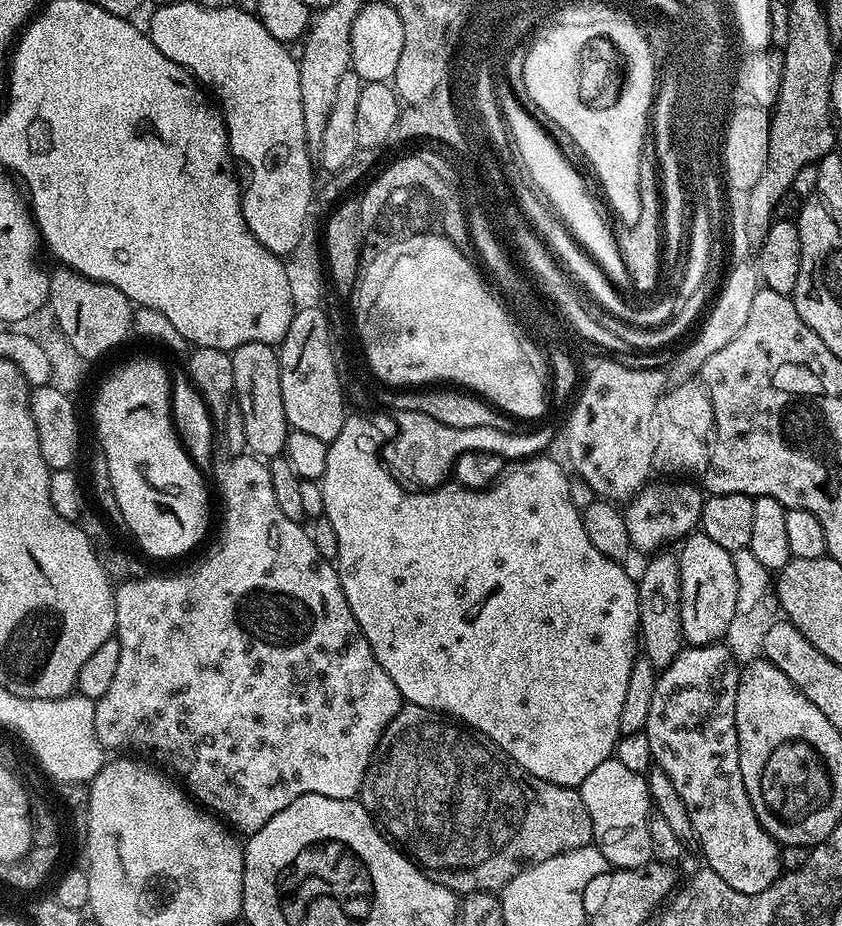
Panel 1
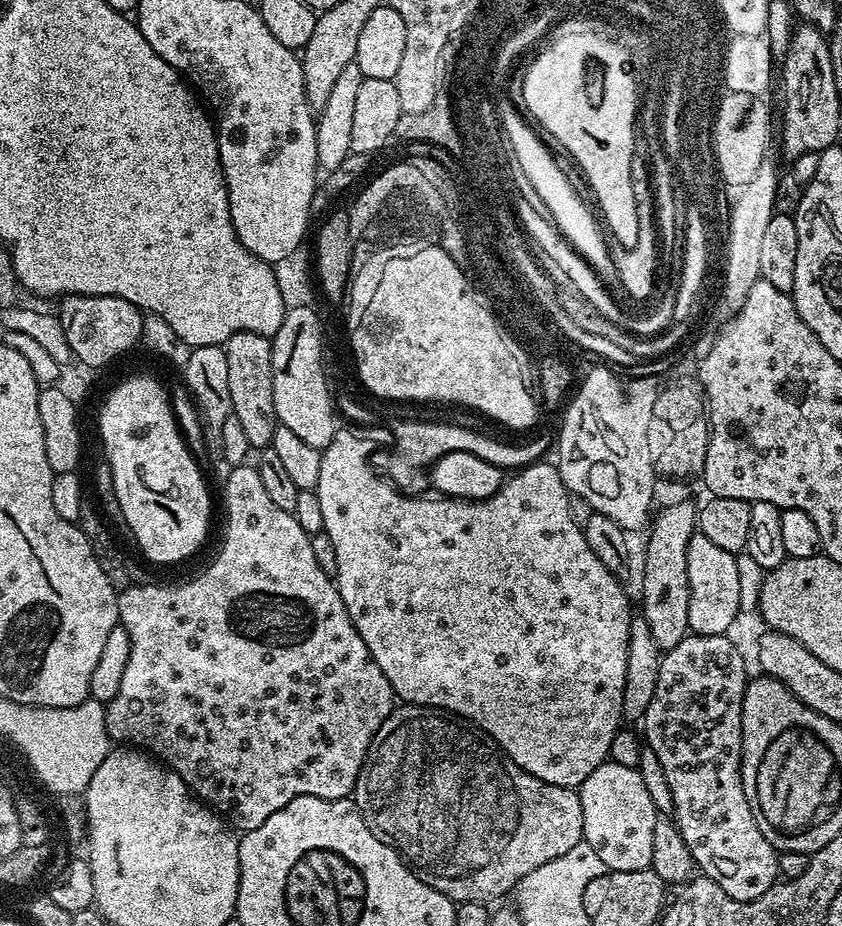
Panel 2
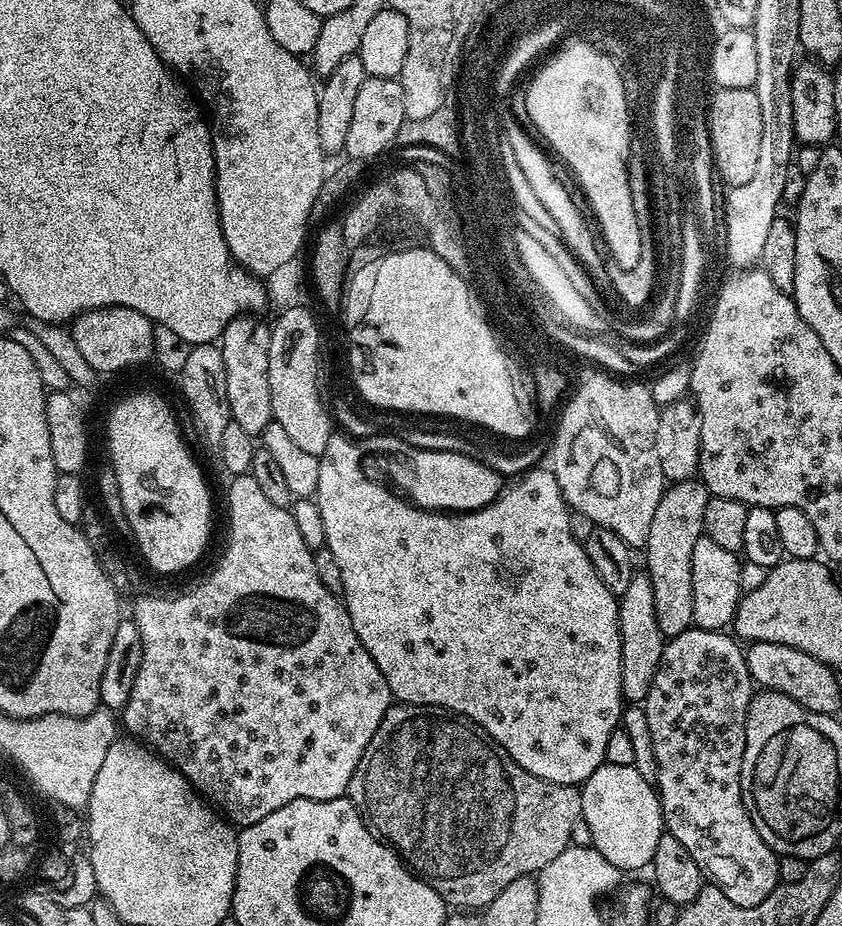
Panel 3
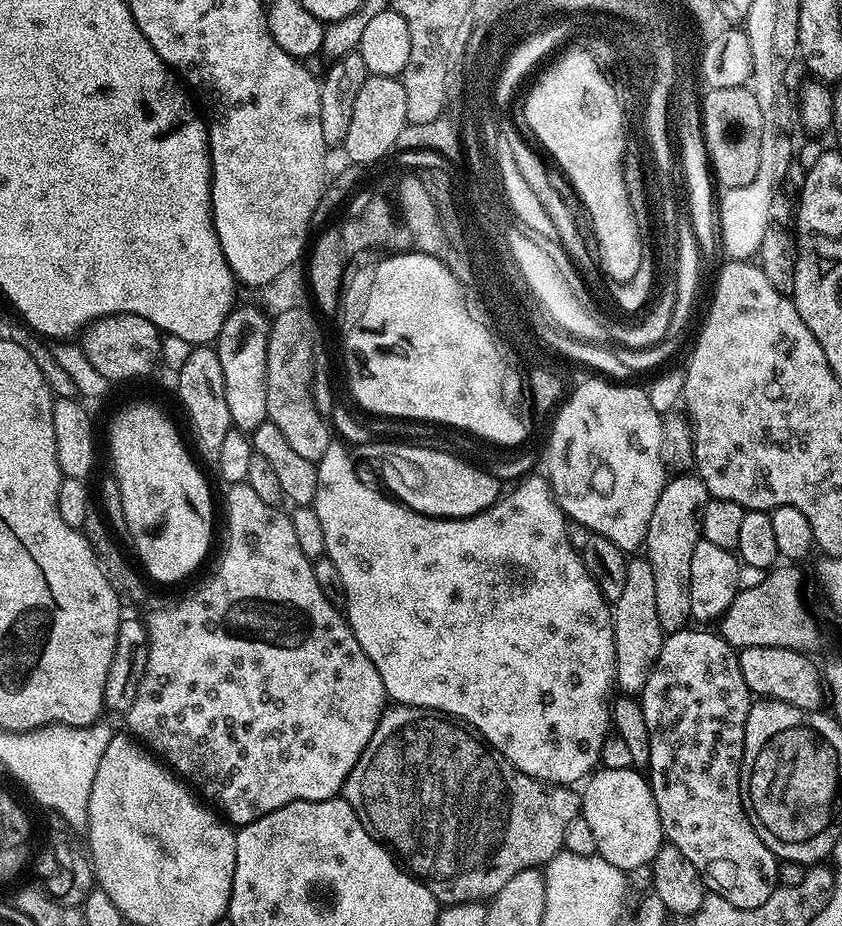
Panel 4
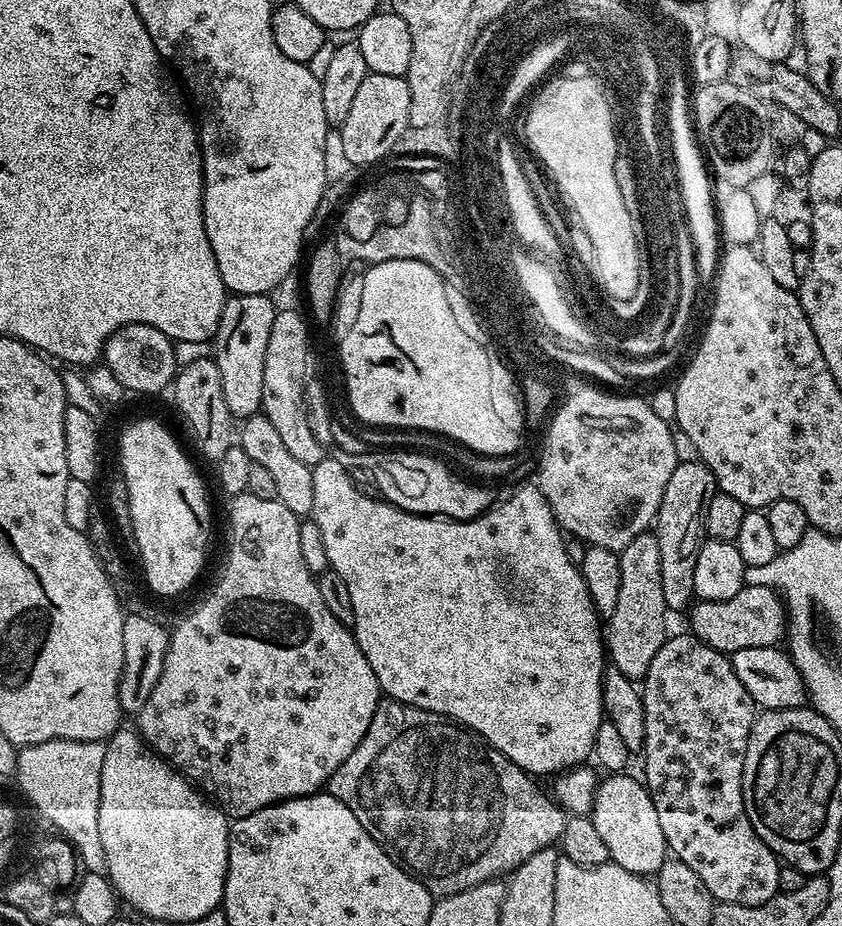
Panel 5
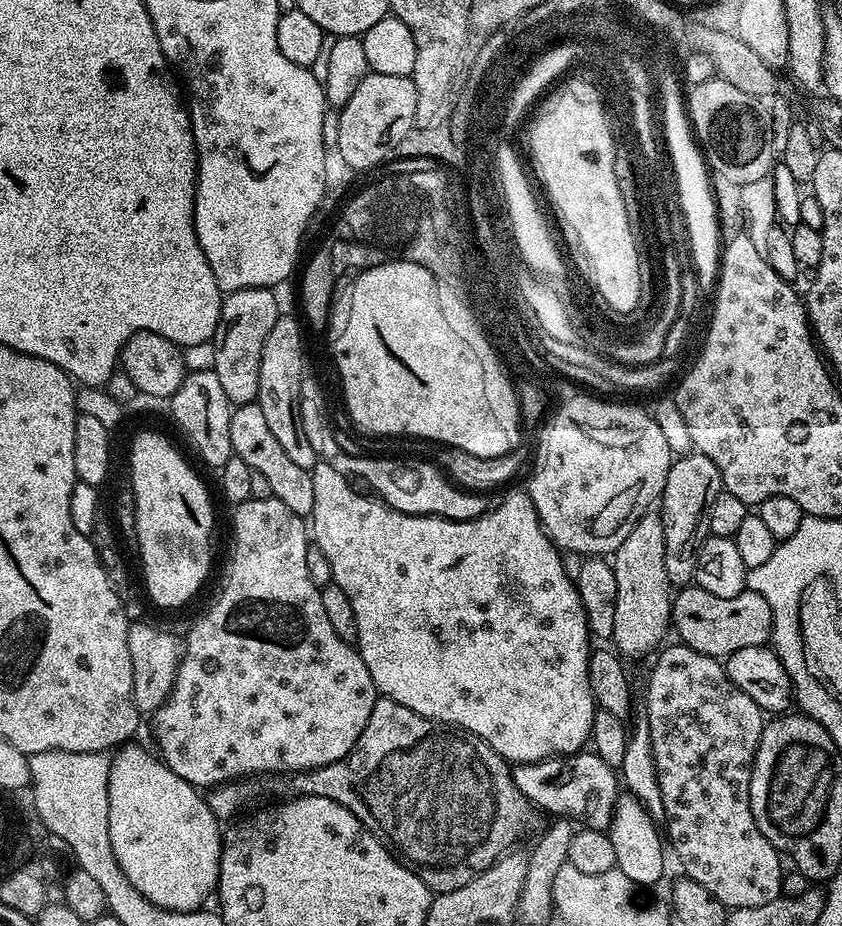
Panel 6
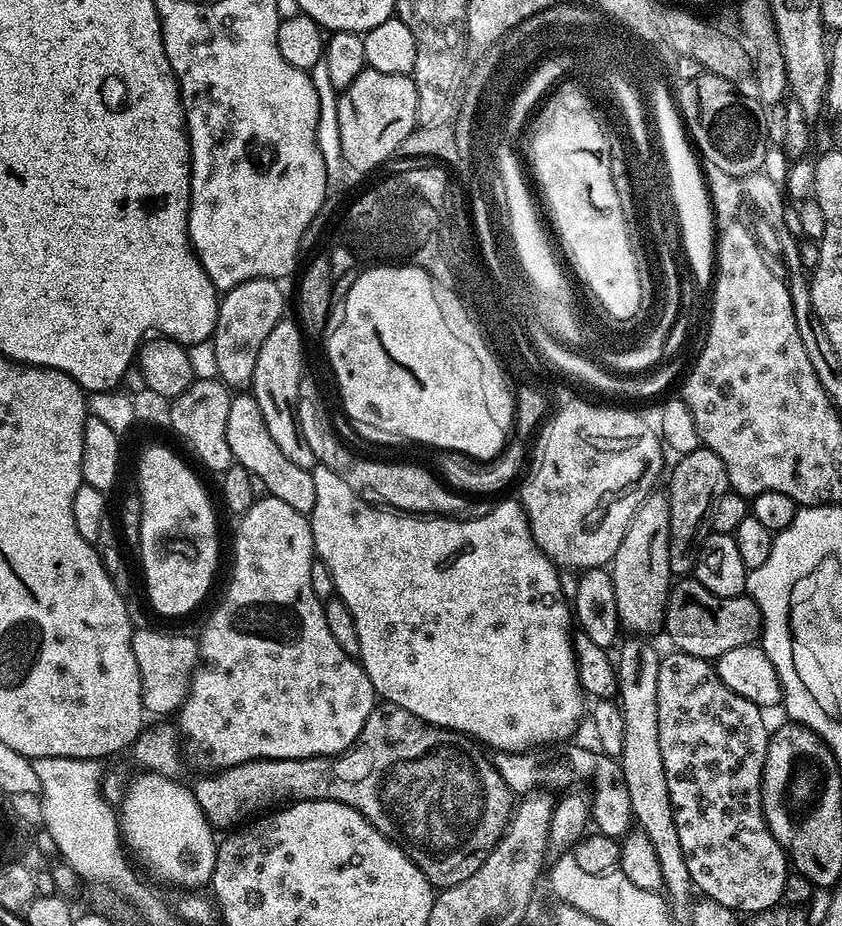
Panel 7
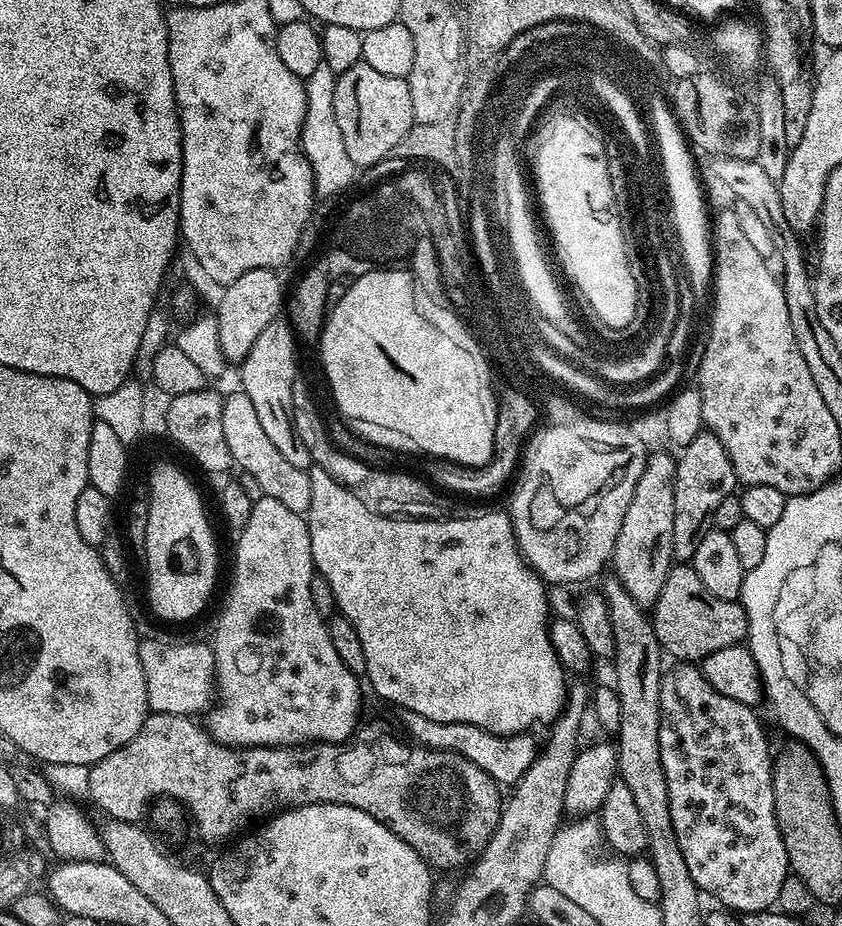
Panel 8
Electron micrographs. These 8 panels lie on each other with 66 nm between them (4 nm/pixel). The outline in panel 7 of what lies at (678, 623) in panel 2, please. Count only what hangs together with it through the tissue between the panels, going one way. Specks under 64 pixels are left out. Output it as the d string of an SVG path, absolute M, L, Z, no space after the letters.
M699 446L692 453L681 455L672 468L672 477L668 480L666 495L670 506L670 570L673 577L684 578L696 567L698 535L700 523L705 523L712 501L722 492L729 491L726 466L718 454Z

